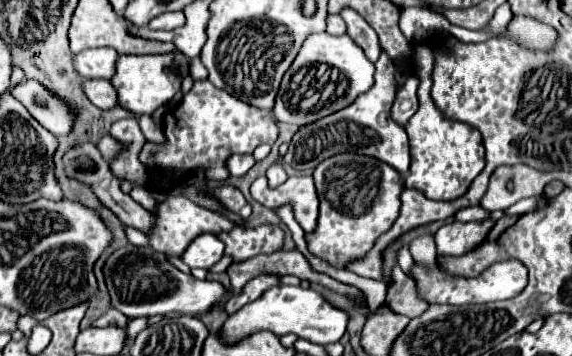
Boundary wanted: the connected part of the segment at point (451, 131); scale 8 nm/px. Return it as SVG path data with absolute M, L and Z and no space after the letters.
M423 39L413 45L413 65L421 83L417 91L419 111L405 125L405 131L409 135L409 145L411 145L411 167L405 185L413 189L421 189L429 199L449 201L465 193L465 189L477 177L485 161L481 153L481 137L477 137L477 131L469 129L469 125L465 123L445 119L431 103L429 89L431 89L433 61L435 61L435 51L429 45L429 41Z

